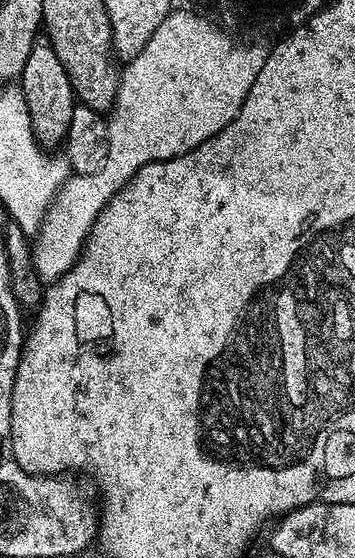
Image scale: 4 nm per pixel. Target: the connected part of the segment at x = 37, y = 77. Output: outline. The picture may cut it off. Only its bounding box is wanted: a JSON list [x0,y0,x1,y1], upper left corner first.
[18,40,78,152]

